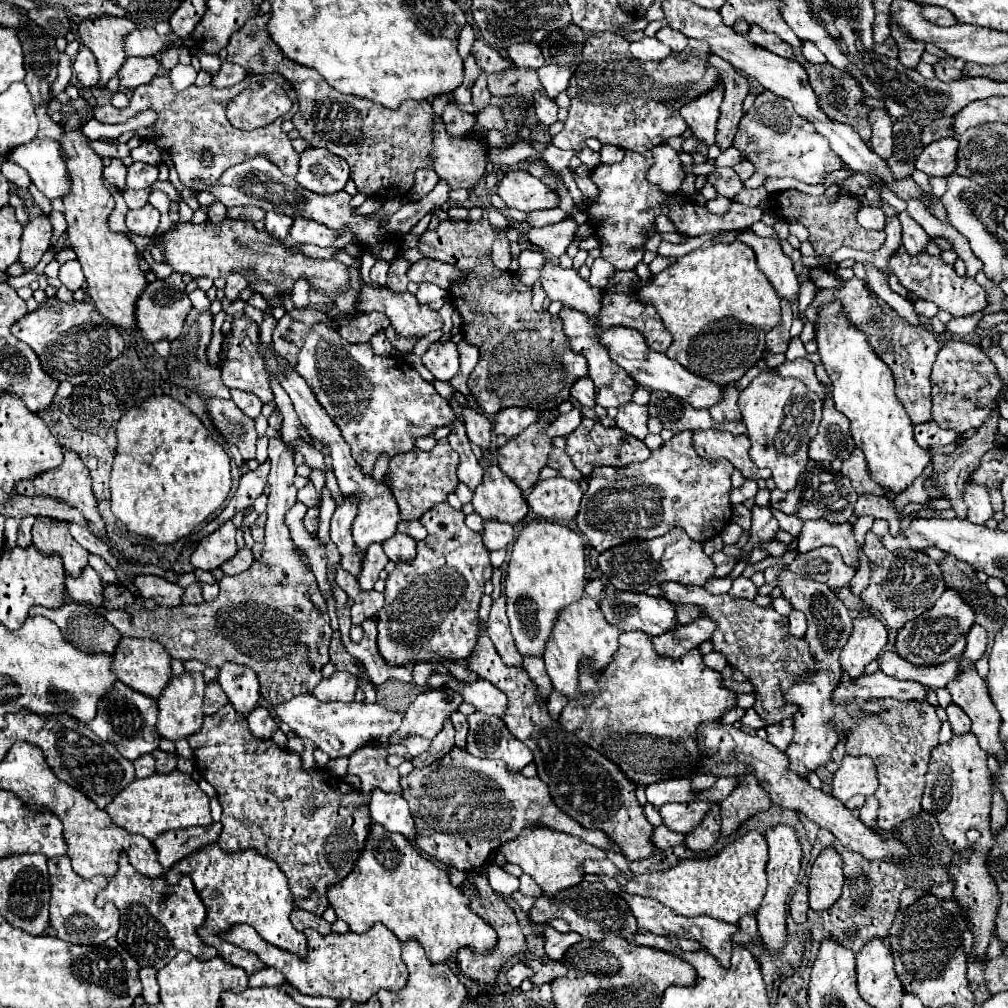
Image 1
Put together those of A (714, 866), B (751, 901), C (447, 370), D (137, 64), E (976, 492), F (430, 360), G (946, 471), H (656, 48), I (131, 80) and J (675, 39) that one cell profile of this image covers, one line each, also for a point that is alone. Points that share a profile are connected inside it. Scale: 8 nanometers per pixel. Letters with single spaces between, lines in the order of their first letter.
A B
C F
D I
E
G
H
J

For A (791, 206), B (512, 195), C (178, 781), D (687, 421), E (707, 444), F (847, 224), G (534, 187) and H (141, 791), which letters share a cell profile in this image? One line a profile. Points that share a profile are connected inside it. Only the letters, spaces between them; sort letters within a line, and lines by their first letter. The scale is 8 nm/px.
A F
B G
C H
D
E

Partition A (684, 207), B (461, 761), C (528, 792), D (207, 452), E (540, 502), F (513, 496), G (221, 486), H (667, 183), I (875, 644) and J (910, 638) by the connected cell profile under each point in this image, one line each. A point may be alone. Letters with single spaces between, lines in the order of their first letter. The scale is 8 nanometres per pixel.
A
B C
D G
E
F
H
I
J

